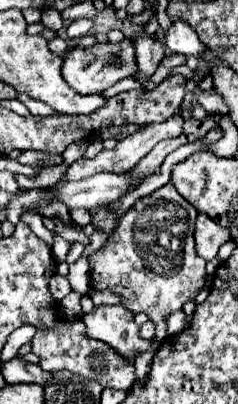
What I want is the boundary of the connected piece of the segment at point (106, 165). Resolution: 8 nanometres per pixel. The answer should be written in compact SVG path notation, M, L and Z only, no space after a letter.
M174 115L174 117L170 117L170 119L164 121L164 123L146 125L142 131L132 133L132 135L124 137L122 141L118 141L118 145L116 145L114 149L110 149L110 151L108 151L108 149L102 149L94 159L84 159L84 157L82 157L80 161L72 163L72 165L66 169L62 181L80 181L80 179L86 179L86 177L96 175L96 173L126 173L126 171L134 169L134 167L138 165L138 161L140 161L144 155L148 155L156 143L160 143L162 139L178 137L178 135L182 133L182 123L184 123L184 119L182 119L180 115Z

